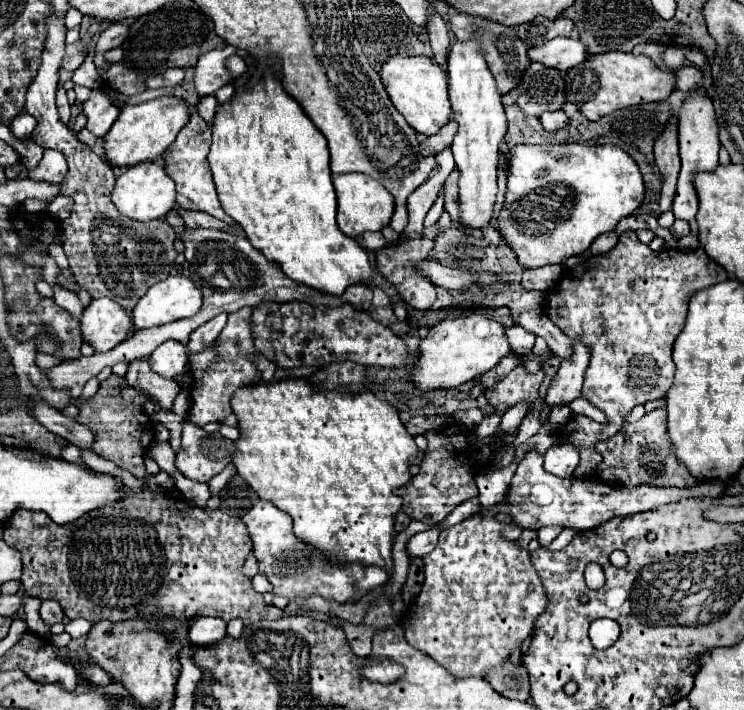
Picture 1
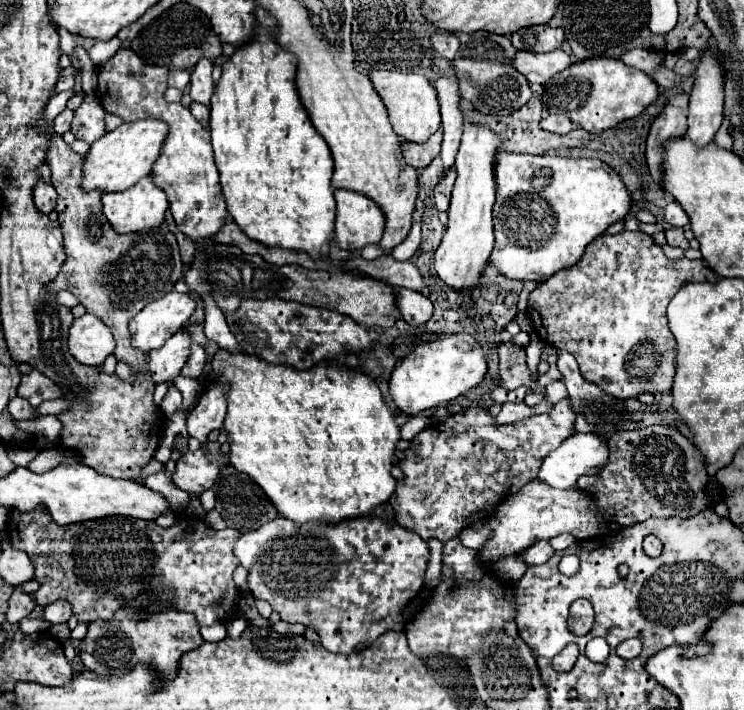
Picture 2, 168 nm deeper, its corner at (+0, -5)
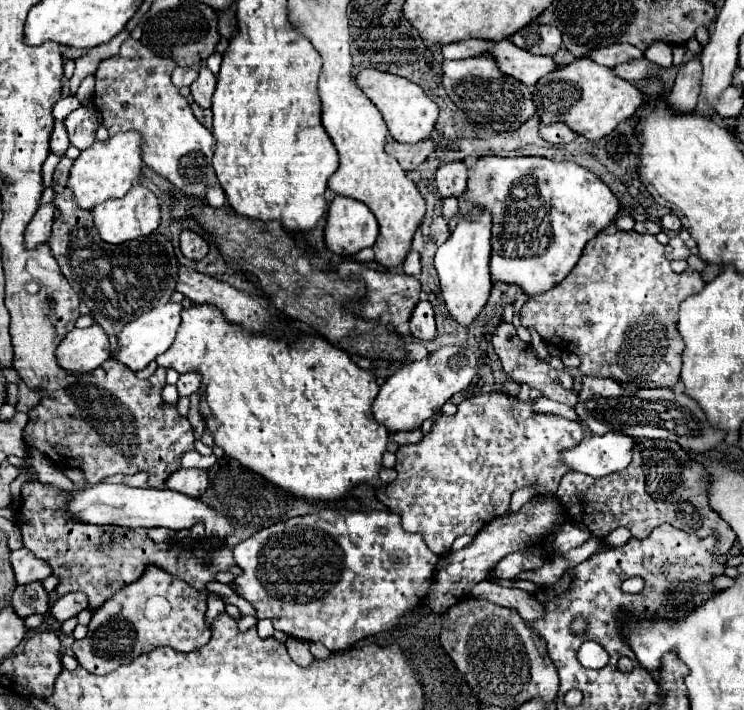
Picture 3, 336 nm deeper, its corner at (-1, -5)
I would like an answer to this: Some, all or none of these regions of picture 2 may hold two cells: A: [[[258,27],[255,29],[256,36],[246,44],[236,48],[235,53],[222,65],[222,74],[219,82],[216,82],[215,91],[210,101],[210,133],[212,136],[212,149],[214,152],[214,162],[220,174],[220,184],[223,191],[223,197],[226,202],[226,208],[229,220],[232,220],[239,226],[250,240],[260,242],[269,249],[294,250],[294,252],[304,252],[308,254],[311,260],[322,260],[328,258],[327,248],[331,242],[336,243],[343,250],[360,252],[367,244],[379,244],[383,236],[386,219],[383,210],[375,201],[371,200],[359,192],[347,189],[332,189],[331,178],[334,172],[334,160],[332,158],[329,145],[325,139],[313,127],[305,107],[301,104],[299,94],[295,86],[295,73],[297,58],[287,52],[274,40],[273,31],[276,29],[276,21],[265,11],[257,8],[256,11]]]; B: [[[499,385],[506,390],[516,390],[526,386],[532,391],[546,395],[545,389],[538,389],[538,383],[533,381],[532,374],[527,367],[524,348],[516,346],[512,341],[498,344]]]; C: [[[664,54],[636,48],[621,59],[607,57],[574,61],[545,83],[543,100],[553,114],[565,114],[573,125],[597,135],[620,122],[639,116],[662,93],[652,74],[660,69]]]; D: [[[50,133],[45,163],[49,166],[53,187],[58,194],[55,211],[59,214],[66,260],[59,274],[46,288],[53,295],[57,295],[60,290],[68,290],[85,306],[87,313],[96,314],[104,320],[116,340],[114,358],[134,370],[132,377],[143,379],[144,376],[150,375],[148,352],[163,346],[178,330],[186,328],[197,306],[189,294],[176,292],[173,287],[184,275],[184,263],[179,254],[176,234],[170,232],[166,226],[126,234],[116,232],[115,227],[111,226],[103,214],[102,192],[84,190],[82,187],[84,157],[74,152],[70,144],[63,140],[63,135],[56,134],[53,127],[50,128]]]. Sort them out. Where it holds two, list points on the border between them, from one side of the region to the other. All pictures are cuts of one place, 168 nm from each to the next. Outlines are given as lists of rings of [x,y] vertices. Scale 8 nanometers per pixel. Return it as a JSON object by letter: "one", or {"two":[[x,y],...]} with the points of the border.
{"A":{"two":[[333,190],[335,201],[333,241]]},"B":"one","C":{"two":[[619,60],[635,68],[651,75]]},"D":{"two":[[173,290],[170,289],[150,300],[128,322],[131,344],[147,353]]}}

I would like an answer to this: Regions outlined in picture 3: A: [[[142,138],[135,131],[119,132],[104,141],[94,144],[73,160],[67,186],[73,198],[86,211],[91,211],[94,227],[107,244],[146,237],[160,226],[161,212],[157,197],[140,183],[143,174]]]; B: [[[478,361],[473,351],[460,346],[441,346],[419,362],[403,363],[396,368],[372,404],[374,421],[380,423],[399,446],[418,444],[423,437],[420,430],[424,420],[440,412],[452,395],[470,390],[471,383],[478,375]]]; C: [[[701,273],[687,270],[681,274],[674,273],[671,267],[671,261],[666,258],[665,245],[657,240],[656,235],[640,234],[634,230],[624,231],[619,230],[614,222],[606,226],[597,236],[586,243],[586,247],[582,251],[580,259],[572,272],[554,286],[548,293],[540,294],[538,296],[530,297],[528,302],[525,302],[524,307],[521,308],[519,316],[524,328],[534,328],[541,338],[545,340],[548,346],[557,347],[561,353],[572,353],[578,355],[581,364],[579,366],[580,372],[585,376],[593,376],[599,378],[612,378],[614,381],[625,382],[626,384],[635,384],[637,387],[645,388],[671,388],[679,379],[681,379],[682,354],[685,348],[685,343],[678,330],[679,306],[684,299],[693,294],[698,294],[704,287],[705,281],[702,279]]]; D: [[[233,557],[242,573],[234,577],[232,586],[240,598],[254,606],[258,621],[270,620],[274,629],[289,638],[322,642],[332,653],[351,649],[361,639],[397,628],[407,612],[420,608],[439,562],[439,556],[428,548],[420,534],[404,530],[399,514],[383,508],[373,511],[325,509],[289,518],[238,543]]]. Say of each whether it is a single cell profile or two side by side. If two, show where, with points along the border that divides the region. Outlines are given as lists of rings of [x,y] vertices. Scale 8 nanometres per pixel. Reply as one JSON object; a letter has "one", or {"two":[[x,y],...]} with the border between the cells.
{"A":{"two":[[139,182],[135,183],[121,197],[106,199],[90,210]]},"B":{"two":[[419,429],[396,431],[390,436]]},"C":"one","D":"one"}

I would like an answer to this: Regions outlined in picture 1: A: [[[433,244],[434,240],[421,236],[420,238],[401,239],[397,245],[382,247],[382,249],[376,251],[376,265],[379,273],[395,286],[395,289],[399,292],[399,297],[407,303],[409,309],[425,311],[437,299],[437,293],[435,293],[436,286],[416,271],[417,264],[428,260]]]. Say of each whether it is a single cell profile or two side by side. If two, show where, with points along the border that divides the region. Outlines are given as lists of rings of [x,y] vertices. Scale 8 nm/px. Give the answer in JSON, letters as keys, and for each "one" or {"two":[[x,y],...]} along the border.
{"A":"one"}

